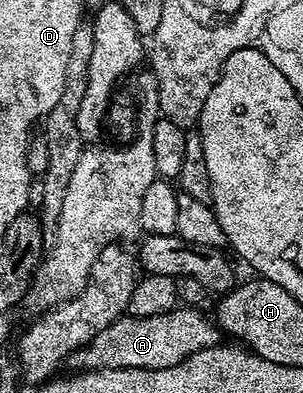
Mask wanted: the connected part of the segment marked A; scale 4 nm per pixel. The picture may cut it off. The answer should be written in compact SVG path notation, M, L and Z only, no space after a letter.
M179 308L170 314L131 318L123 316L108 324L104 332L96 332L88 344L84 344L68 359L74 372L91 370L163 370L181 366L193 359L196 352L219 345L219 327L213 317L205 318L198 308Z

